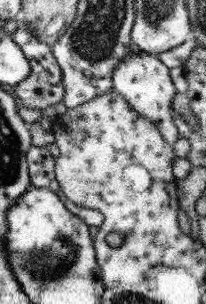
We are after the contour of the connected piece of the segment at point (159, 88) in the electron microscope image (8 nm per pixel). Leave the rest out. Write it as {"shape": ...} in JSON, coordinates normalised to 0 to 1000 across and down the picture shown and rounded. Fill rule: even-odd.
{"shape":[[[689,168],[680,181],[631,171],[631,181],[553,234],[549,276],[549,296],[592,313],[646,365],[670,368],[670,378],[689,378],[699,391],[738,398],[801,461],[840,477],[864,457],[864,414],[845,411],[845,385],[835,385],[835,326],[854,316],[854,286],[835,280],[816,220],[767,184]]]}

